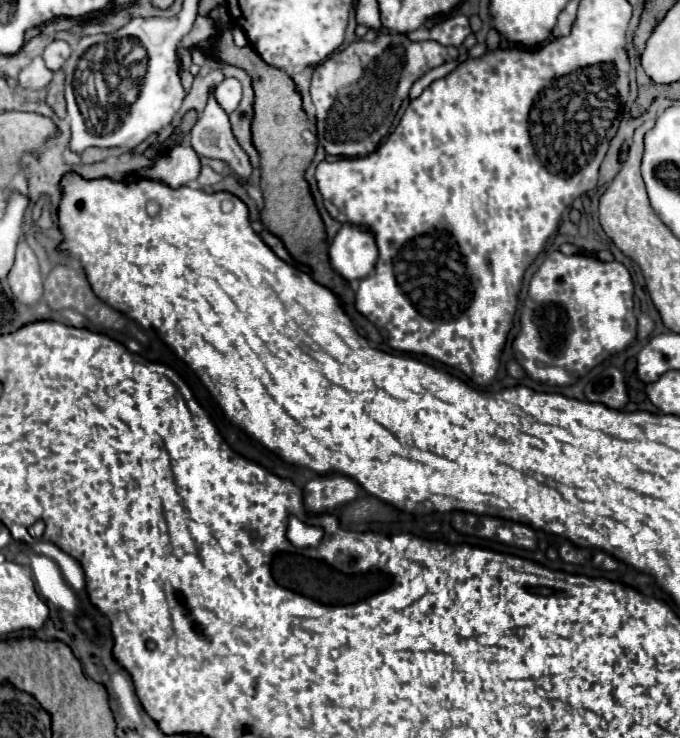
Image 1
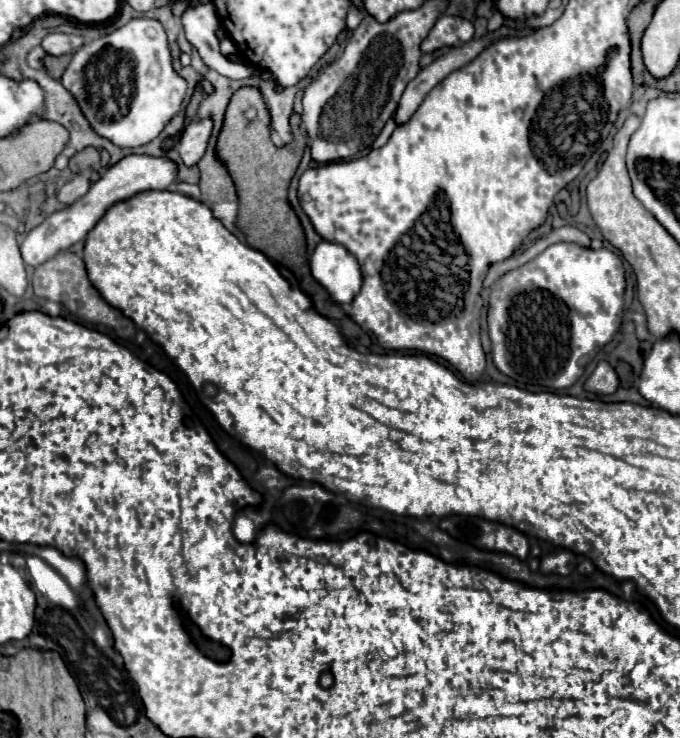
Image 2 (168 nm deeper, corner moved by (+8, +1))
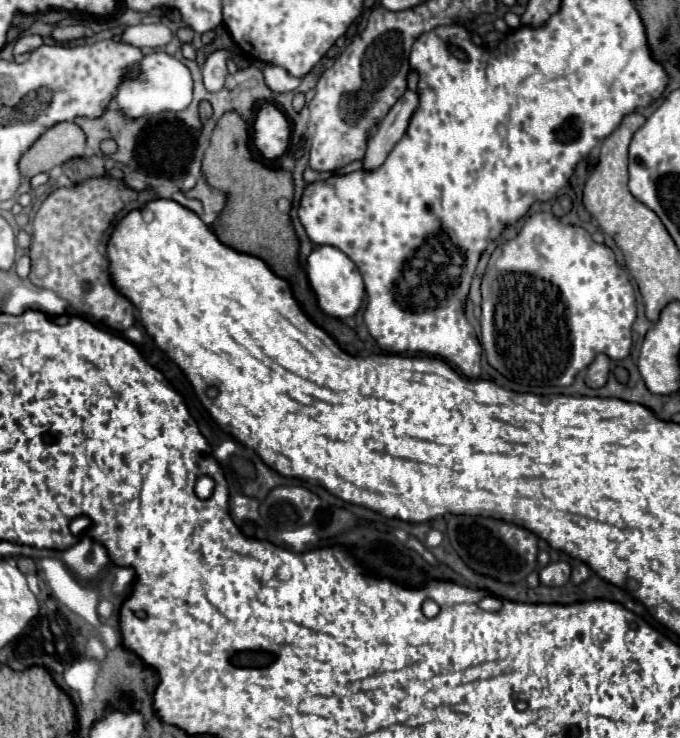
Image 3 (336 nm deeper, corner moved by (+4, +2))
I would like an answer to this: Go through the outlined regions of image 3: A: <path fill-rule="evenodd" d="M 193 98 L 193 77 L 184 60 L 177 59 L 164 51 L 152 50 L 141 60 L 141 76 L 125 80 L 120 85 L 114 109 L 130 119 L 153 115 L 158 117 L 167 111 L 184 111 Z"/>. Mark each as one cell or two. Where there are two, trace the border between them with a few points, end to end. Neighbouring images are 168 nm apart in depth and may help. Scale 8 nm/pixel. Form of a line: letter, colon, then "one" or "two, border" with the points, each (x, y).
A: one

